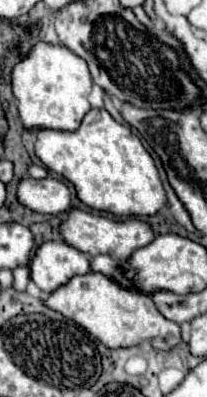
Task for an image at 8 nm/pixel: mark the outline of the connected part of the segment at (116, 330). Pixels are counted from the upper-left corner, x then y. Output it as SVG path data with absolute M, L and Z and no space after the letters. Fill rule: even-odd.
M90 271L86 275L78 275L78 277L70 279L58 291L48 295L48 299L44 303L50 309L54 309L54 311L62 313L64 317L72 319L74 323L78 323L80 327L84 327L90 335L94 335L100 343L104 343L110 349L134 347L134 345L140 345L146 341L154 349L168 351L182 341L180 325L162 317L162 313L156 309L154 301L148 295L126 289L102 273Z

